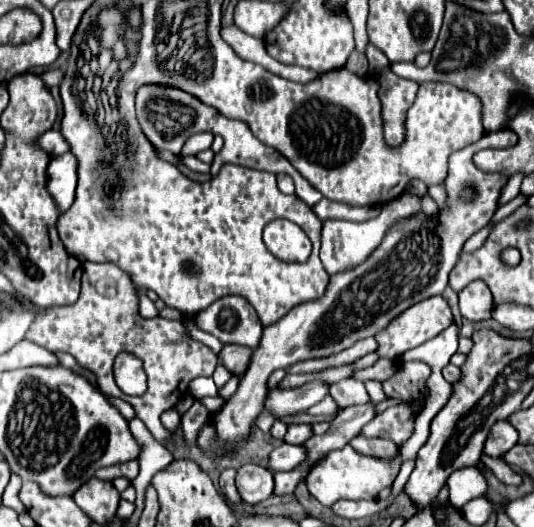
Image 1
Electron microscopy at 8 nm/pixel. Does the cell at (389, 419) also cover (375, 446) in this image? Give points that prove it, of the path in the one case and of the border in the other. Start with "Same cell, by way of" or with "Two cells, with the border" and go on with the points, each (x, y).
Two cells, with the border (361, 434), (371, 437), (382, 437), (385, 439), (390, 439), (391, 441), (393, 441), (393, 443), (396, 443), (398, 446)

